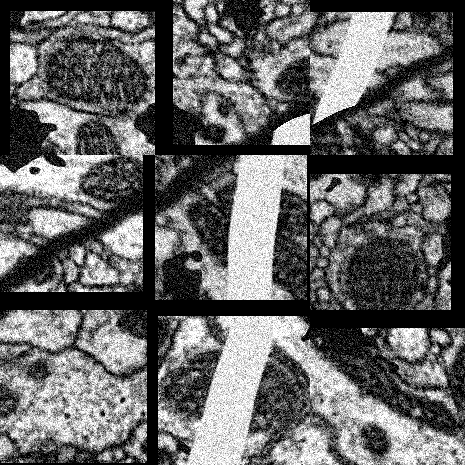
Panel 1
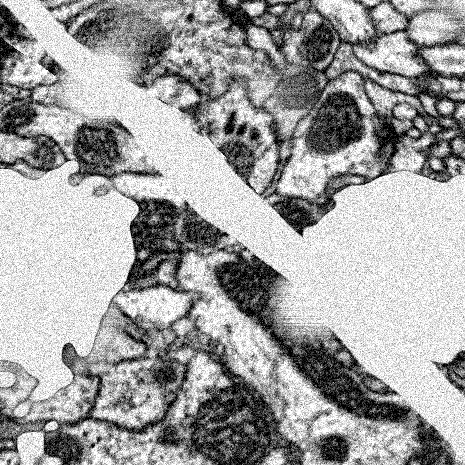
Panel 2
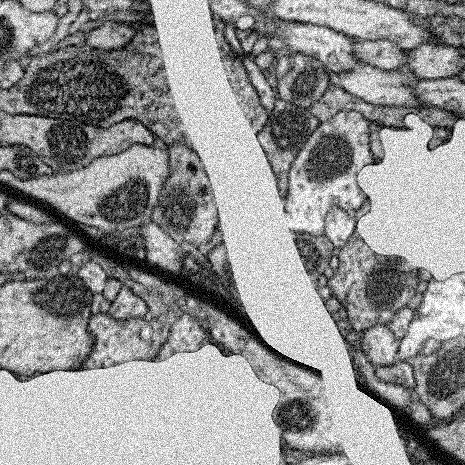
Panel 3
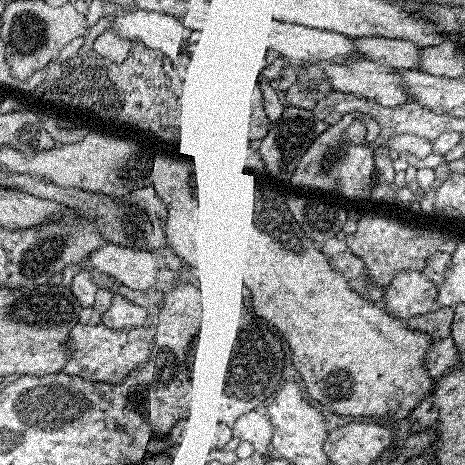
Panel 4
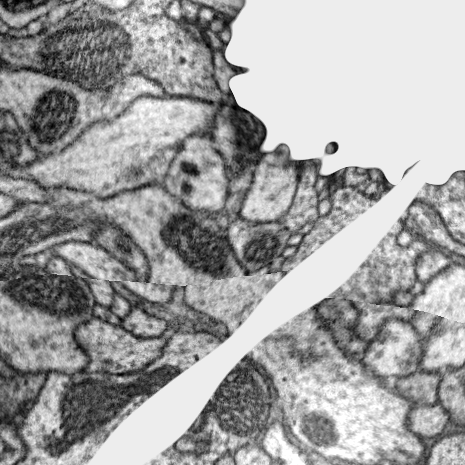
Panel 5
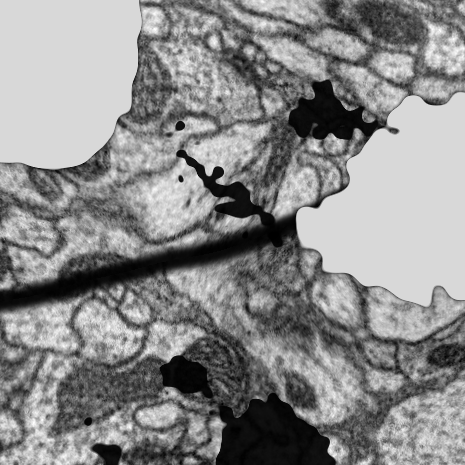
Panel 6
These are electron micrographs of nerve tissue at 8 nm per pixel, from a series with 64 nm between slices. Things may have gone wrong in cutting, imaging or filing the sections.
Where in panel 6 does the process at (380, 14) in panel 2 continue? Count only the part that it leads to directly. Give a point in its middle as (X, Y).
(343, 45)

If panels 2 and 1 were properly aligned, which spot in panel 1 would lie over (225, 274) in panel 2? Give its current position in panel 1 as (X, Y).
(190, 211)

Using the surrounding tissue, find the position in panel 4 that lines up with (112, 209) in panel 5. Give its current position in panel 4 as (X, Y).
(127, 202)

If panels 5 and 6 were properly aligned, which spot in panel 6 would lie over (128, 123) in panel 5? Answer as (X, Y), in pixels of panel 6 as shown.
(177, 169)

